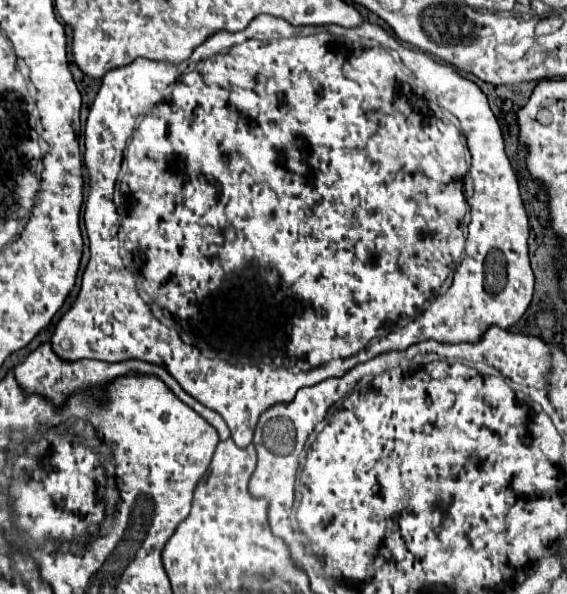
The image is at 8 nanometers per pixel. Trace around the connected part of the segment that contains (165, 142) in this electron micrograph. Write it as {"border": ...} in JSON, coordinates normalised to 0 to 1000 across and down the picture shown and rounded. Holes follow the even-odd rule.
{"border":[[[453,27],[432,51],[425,54],[383,54],[376,57],[372,64],[365,64],[365,71],[358,71],[354,77],[347,77],[340,84],[340,91],[326,101],[326,104],[316,104],[316,108],[298,108],[298,104],[270,104],[270,101],[256,101],[256,98],[242,98],[235,108],[228,111],[217,111],[217,114],[203,114],[196,121],[189,121],[182,128],[182,141],[175,148],[175,158],[160,178],[160,189],[157,189],[157,199],[153,199],[153,215],[150,215],[150,286],[153,286],[153,300],[157,300],[157,327],[153,327],[153,340],[150,340],[150,380],[153,380],[153,394],[157,394],[157,418],[160,418],[160,434],[157,434],[157,444],[146,458],[146,475],[143,475],[143,488],[139,488],[139,498],[132,505],[132,512],[111,529],[111,535],[104,539],[101,552],[97,552],[97,562],[90,569],[90,586],[93,593],[115,606],[115,609],[132,609],[132,606],[150,606],[150,603],[160,603],[160,606],[185,606],[185,609],[217,609],[217,606],[256,606],[256,609],[266,609],[266,613],[277,613],[277,616],[287,616],[316,646],[319,653],[337,663],[344,673],[351,673],[358,684],[379,690],[383,697],[390,697],[390,704],[400,710],[404,724],[407,724],[407,737],[414,741],[414,747],[422,754],[432,754],[443,747],[443,737],[446,737],[446,724],[450,724],[450,714],[457,707],[457,700],[485,684],[485,680],[496,680],[496,677],[513,677],[524,663],[527,653],[538,653],[538,650],[552,650],[552,646],[563,646],[566,640],[577,640],[577,636],[598,636],[605,633],[616,620],[626,620],[633,609],[647,609],[675,593],[693,593],[693,589],[718,589],[721,582],[735,579],[735,576],[746,576],[746,572],[767,572],[767,576],[781,576],[781,579],[813,579],[813,576],[845,576],[855,562],[859,552],[866,549],[880,549],[880,552],[901,552],[929,522],[933,508],[937,508],[937,498],[940,498],[944,465],[937,448],[933,448],[933,431],[929,431],[929,397],[933,397],[933,370],[929,370],[929,360],[926,360],[926,350],[922,350],[922,340],[919,340],[919,330],[915,330],[915,310],[912,310],[912,296],[898,276],[898,266],[887,253],[887,229],[884,229],[884,215],[880,215],[880,205],[877,199],[869,195],[866,182],[862,182],[862,172],[859,172],[859,162],[845,152],[845,145],[817,128],[810,128],[802,121],[799,111],[788,111],[788,108],[774,108],[771,101],[757,98],[757,91],[750,88],[728,88],[725,81],[714,81],[698,64],[690,61],[686,52],[675,51],[672,44],[665,40],[651,40],[651,37],[640,37],[637,44],[630,47],[598,47],[598,44],[517,44],[510,40],[506,34],[499,30],[485,30],[485,27]],[[203,313],[210,313],[217,333],[220,333],[220,347],[213,354],[212,379],[220,391],[220,401],[217,407],[206,401],[206,350],[199,343],[199,327],[203,327]],[[829,367],[824,375],[817,370]],[[242,490],[252,490],[263,498],[263,512],[277,515],[284,522],[284,529],[291,529],[291,535],[298,535],[305,545],[298,545],[302,552],[287,549],[273,529],[266,525],[263,512],[245,498]],[[333,508],[362,508],[362,522],[347,522],[347,515],[333,515]],[[111,569],[122,569],[125,572],[125,589],[108,589],[104,576]],[[513,623],[541,623],[541,626],[527,626],[527,630],[517,630]]]}

